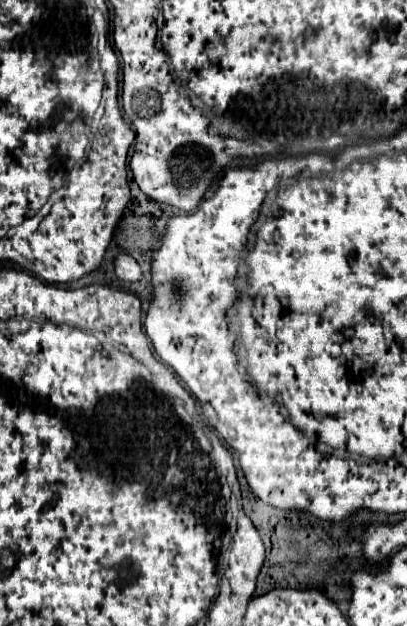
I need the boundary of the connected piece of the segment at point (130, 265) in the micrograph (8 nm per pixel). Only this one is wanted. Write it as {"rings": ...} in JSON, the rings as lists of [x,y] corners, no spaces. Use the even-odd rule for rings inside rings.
{"rings":[[[131,255],[115,257],[115,273],[121,281],[129,281],[129,283],[137,283],[143,279],[143,271]]]}

